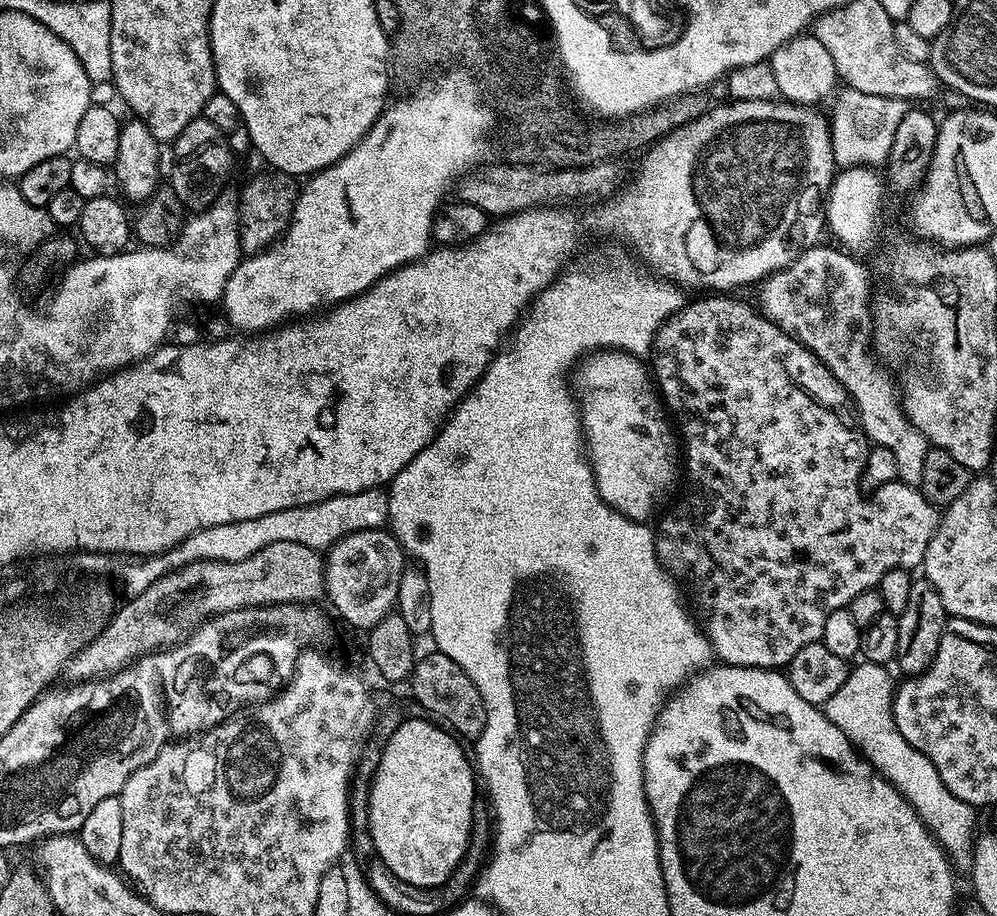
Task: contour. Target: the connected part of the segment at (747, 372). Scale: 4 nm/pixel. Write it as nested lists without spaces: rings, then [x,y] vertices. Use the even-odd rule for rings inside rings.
[[[728,294],[705,296],[708,296],[705,300],[685,303],[679,312],[669,316],[652,342],[650,372],[682,437],[682,452],[686,457],[686,484],[688,480],[692,487],[688,497],[677,508],[669,507],[663,513],[664,521],[660,529],[657,527],[654,532],[656,556],[660,559],[661,569],[669,577],[675,578],[681,585],[688,584],[695,619],[702,625],[702,631],[708,637],[717,661],[743,668],[780,670],[791,662],[794,654],[802,650],[802,646],[822,641],[822,630],[826,630],[829,614],[839,608],[847,608],[854,597],[862,594],[862,590],[877,587],[884,572],[895,568],[919,569],[924,562],[926,546],[930,546],[930,538],[934,538],[936,527],[940,524],[941,513],[936,505],[920,493],[919,488],[899,482],[877,488],[868,497],[864,497],[862,477],[870,441],[859,427],[853,424],[852,428],[846,417],[836,413],[851,413],[854,408],[848,391],[840,385],[838,378],[832,376],[829,368],[806,345],[799,344],[790,333],[784,332],[755,307],[752,309],[740,300],[731,300]]]

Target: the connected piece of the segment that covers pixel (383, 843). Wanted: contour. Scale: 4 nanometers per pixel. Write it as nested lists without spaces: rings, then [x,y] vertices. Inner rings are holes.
[[[401,719],[398,730],[394,730],[386,742],[386,750],[382,750],[370,790],[368,832],[372,835],[375,855],[386,862],[386,866],[398,874],[402,882],[410,882],[410,886],[437,888],[450,878],[454,866],[458,866],[466,854],[472,829],[471,804],[478,795],[478,776],[469,753],[468,756],[464,753],[465,745],[456,738],[444,740],[445,729],[431,719],[423,719]]]

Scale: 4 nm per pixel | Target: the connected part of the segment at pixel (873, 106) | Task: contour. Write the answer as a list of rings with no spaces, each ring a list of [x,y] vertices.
[[[845,87],[843,91],[835,97],[836,105],[830,111],[832,153],[837,165],[883,165],[894,146],[894,130],[898,130],[898,122],[902,122],[902,118],[910,110],[909,101],[882,98],[878,94],[862,94],[862,90],[850,87]]]

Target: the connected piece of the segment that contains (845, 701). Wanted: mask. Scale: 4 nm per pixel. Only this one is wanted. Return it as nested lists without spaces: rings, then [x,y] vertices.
[[[860,662],[857,668],[855,665],[849,671],[846,682],[842,682],[842,687],[830,694],[830,698],[823,704],[824,717],[834,722],[834,726],[838,726],[838,730],[842,730],[846,738],[850,738],[856,751],[898,789],[950,857],[953,869],[960,871],[961,868],[964,874],[971,873],[972,849],[978,835],[977,809],[954,798],[954,794],[946,790],[942,778],[938,778],[934,762],[930,762],[926,754],[914,750],[914,746],[910,746],[910,742],[906,742],[906,738],[898,734],[892,713],[894,683],[892,684],[892,676],[888,671],[882,664]]]

